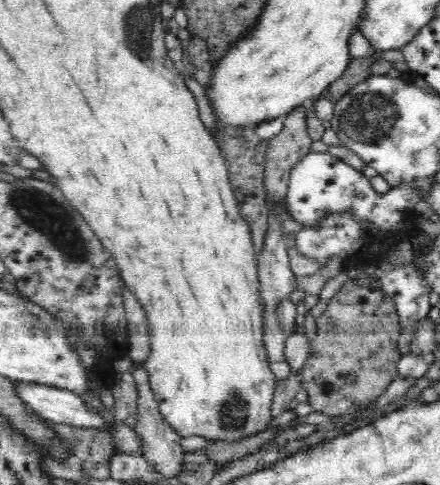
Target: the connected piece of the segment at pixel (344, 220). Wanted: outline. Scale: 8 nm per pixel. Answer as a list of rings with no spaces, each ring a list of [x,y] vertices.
[[[341,213],[341,215],[329,215],[325,222],[317,230],[301,230],[296,234],[295,248],[301,250],[301,254],[315,258],[321,268],[325,266],[330,257],[342,257],[357,251],[359,247],[367,245],[364,238],[363,230],[355,223],[353,217],[348,213]]]

